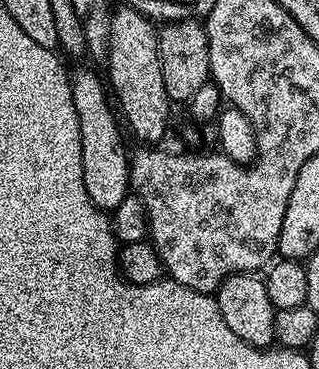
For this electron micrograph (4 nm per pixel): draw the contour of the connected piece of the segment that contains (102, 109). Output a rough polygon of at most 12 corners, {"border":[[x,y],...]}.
{"border":[[74,73],[85,193],[113,211],[130,193],[130,155],[105,85]]}

